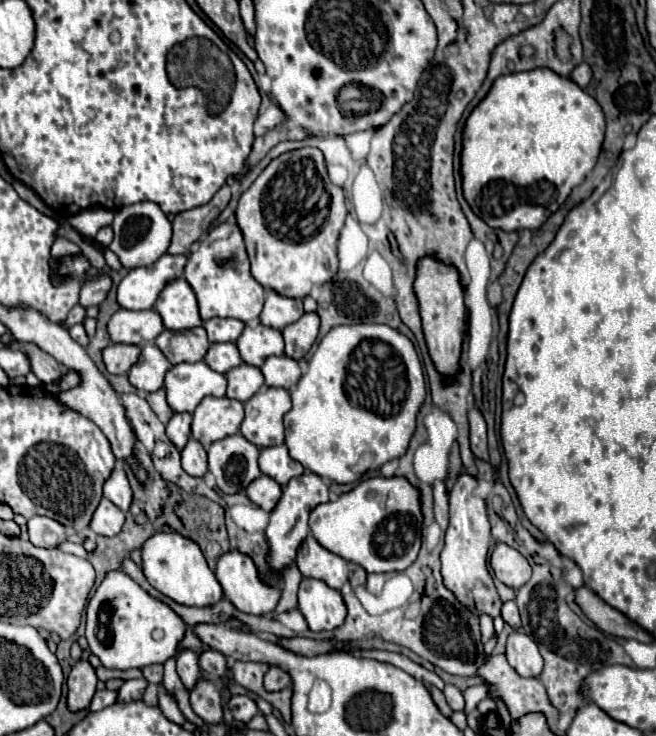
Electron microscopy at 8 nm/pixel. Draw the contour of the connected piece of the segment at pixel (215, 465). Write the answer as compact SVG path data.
M241 433L215 441L209 447L209 471L217 479L217 487L223 493L241 493L257 479L259 449L247 441Z

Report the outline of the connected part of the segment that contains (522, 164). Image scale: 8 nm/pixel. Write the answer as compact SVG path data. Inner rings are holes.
M547 67L501 75L465 121L461 135L463 197L473 213L493 229L539 229L563 205L571 189L583 183L587 173L595 167L603 135L605 117L599 103L573 79L561 77Z

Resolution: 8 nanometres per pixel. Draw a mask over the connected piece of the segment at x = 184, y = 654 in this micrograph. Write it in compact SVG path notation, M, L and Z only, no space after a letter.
M183 649L177 655L177 673L179 673L183 685L187 689L191 689L197 683L197 679L201 677L201 669L199 669L199 663L197 663L197 653L193 653L189 649Z

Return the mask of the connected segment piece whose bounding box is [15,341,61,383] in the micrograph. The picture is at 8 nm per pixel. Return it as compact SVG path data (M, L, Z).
M15 341L15 345L29 357L31 361L31 371L45 383L51 383L51 381L57 381L61 377L61 367L59 363L49 355L45 353L43 349L39 349L37 345L33 343L23 343L23 341Z

